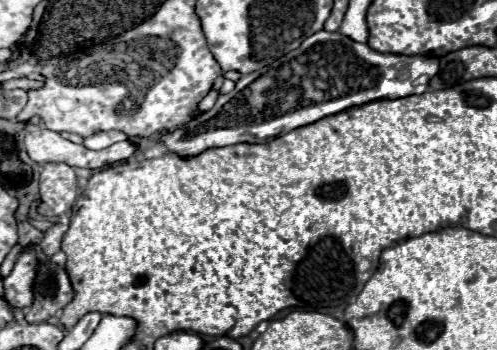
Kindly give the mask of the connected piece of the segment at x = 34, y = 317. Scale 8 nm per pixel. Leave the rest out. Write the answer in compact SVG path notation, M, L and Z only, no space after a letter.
M39 256L39 266L33 282L35 300L25 312L27 322L45 322L47 318L55 316L65 304L73 300L73 288L69 276L63 266L51 262L47 256Z

